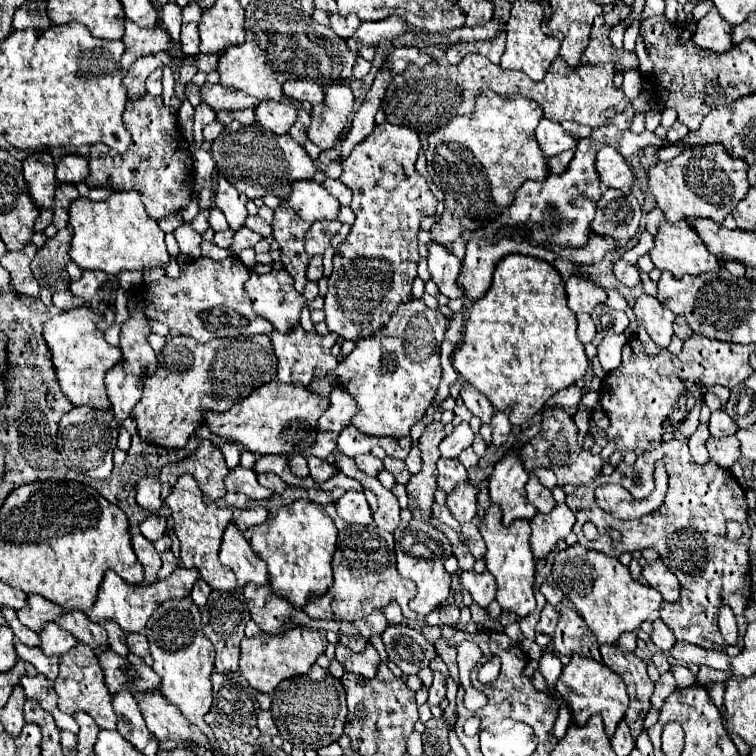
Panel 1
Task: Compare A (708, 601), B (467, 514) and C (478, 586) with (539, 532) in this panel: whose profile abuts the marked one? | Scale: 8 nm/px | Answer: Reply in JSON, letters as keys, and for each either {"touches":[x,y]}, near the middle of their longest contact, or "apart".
{"A":{"touches":[573,513]},"B":"apart","C":"apart"}

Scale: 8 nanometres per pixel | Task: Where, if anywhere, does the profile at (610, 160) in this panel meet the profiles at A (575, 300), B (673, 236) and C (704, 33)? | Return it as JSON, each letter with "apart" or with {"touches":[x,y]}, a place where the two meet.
{"A":"apart","B":"apart","C":"apart"}

